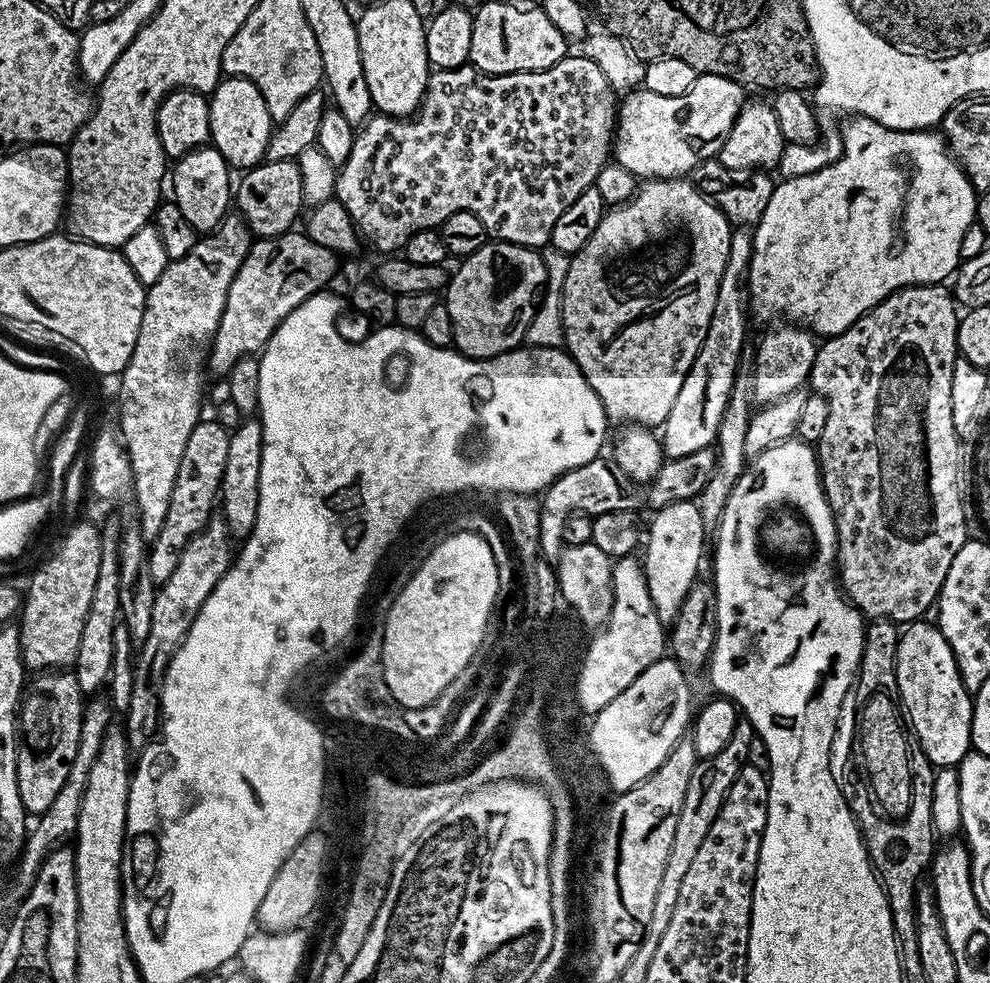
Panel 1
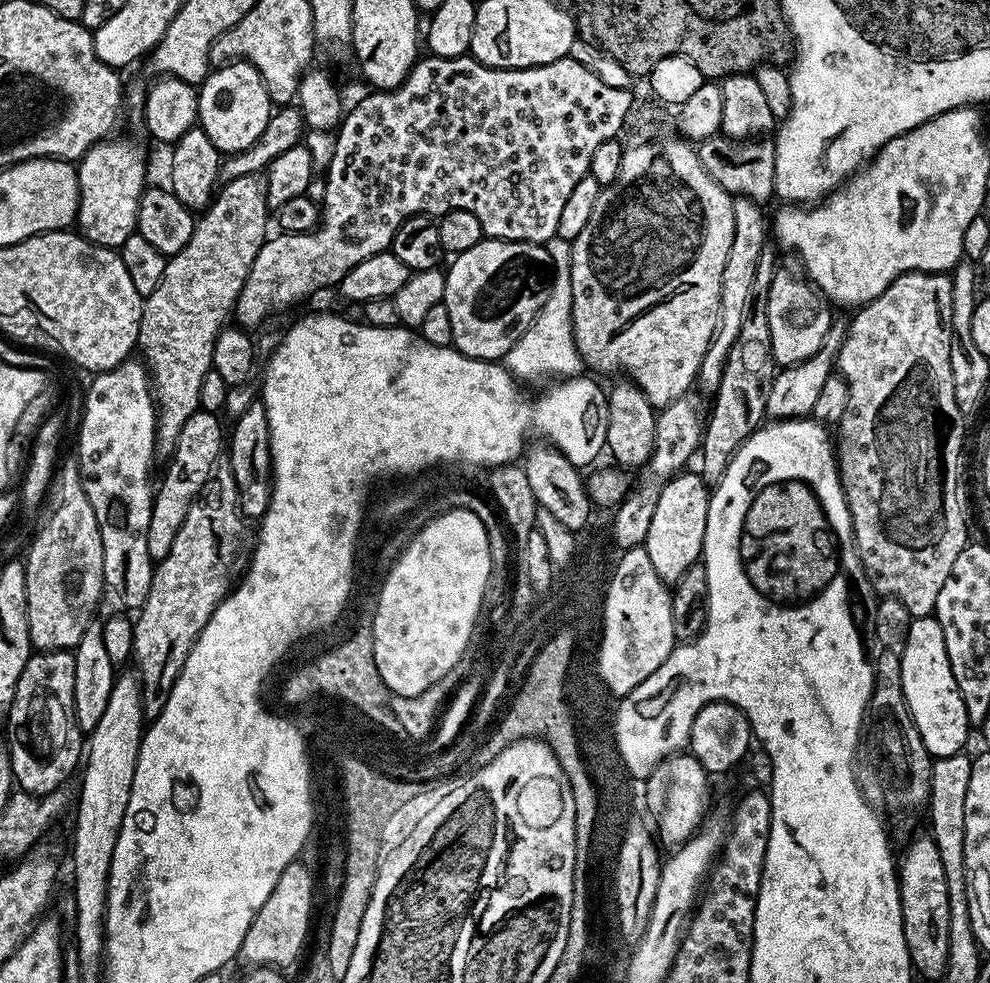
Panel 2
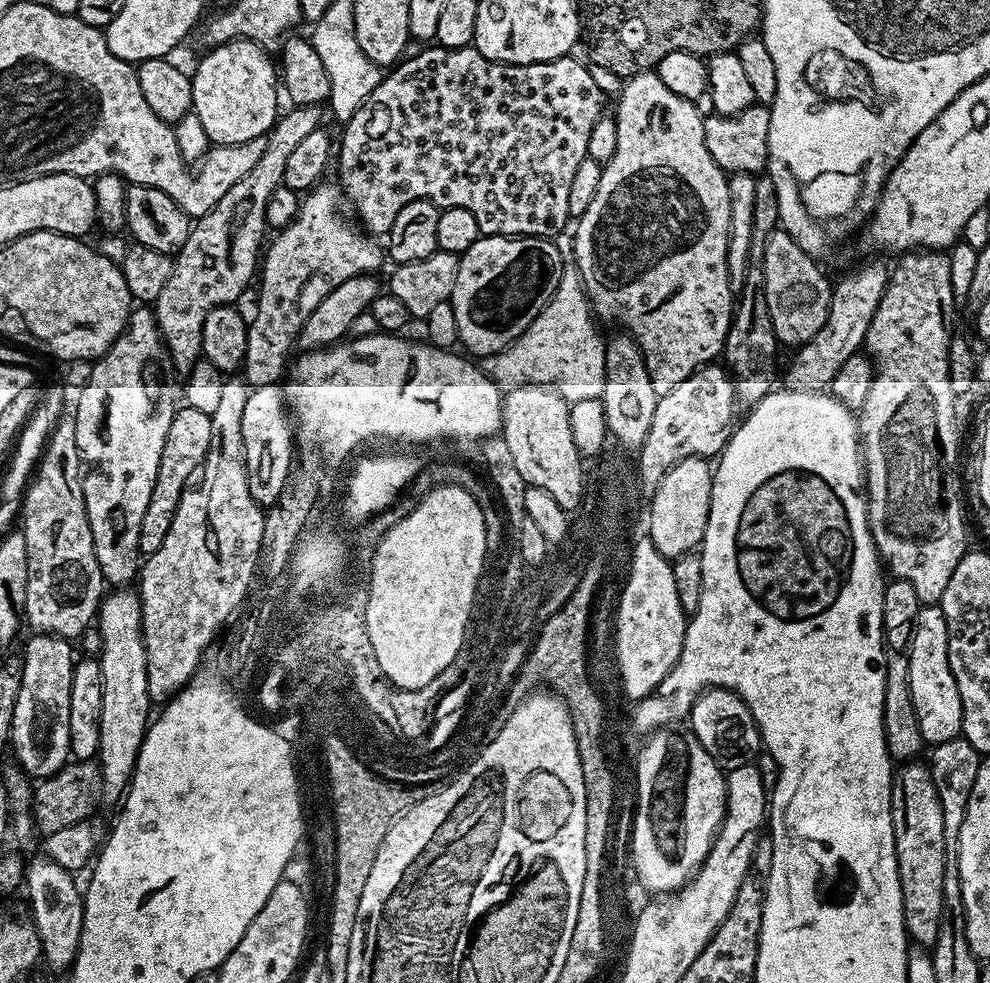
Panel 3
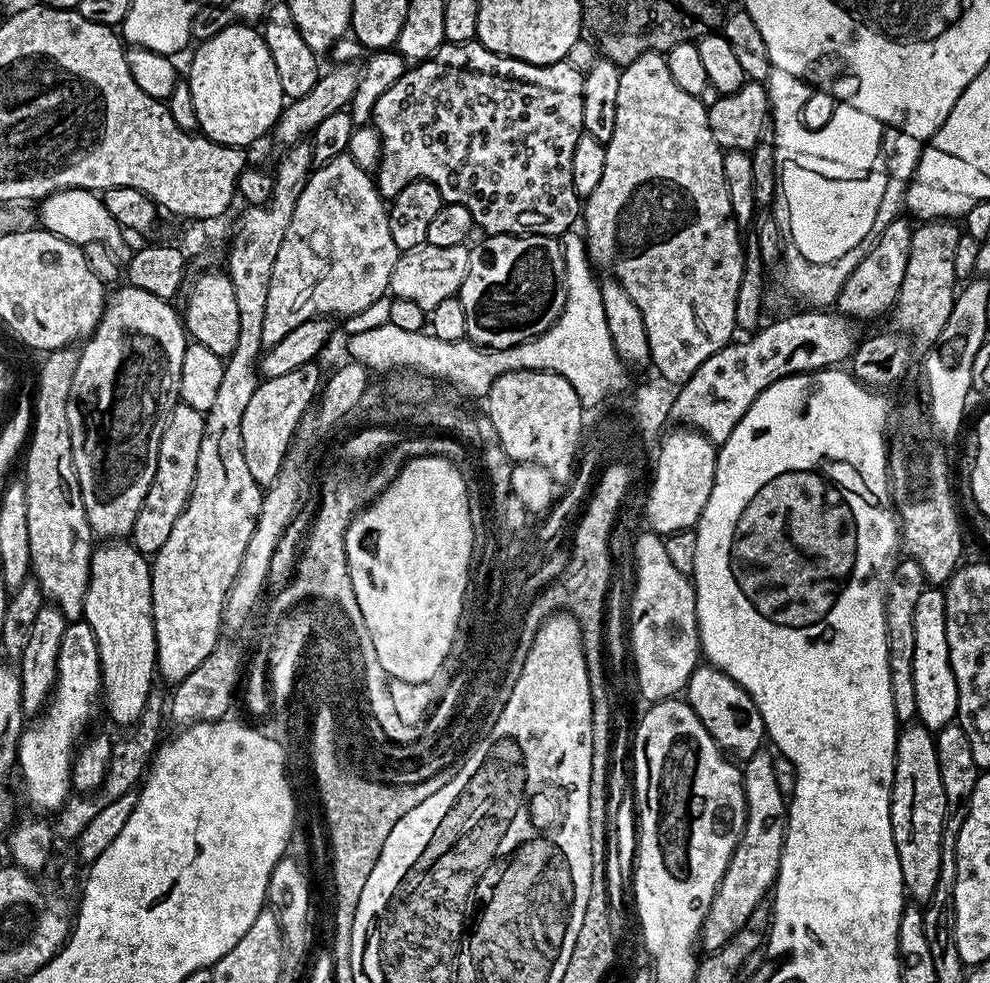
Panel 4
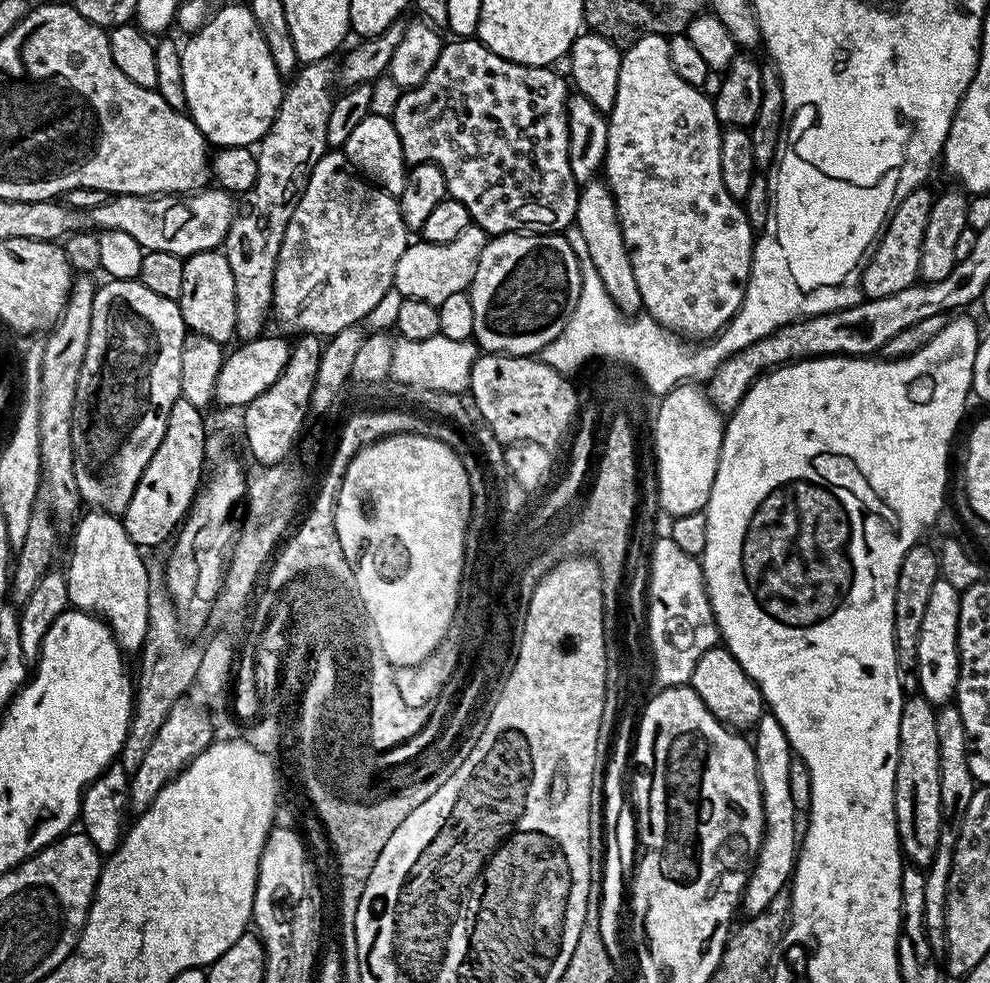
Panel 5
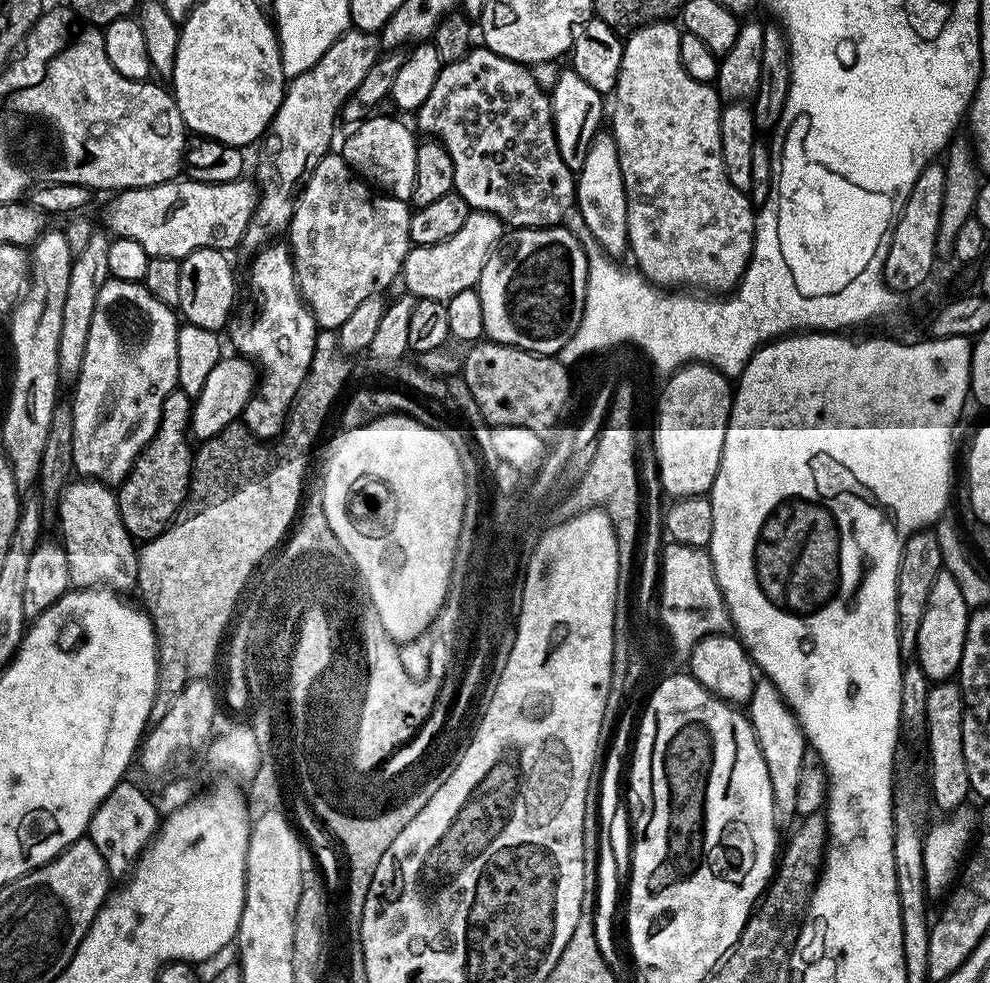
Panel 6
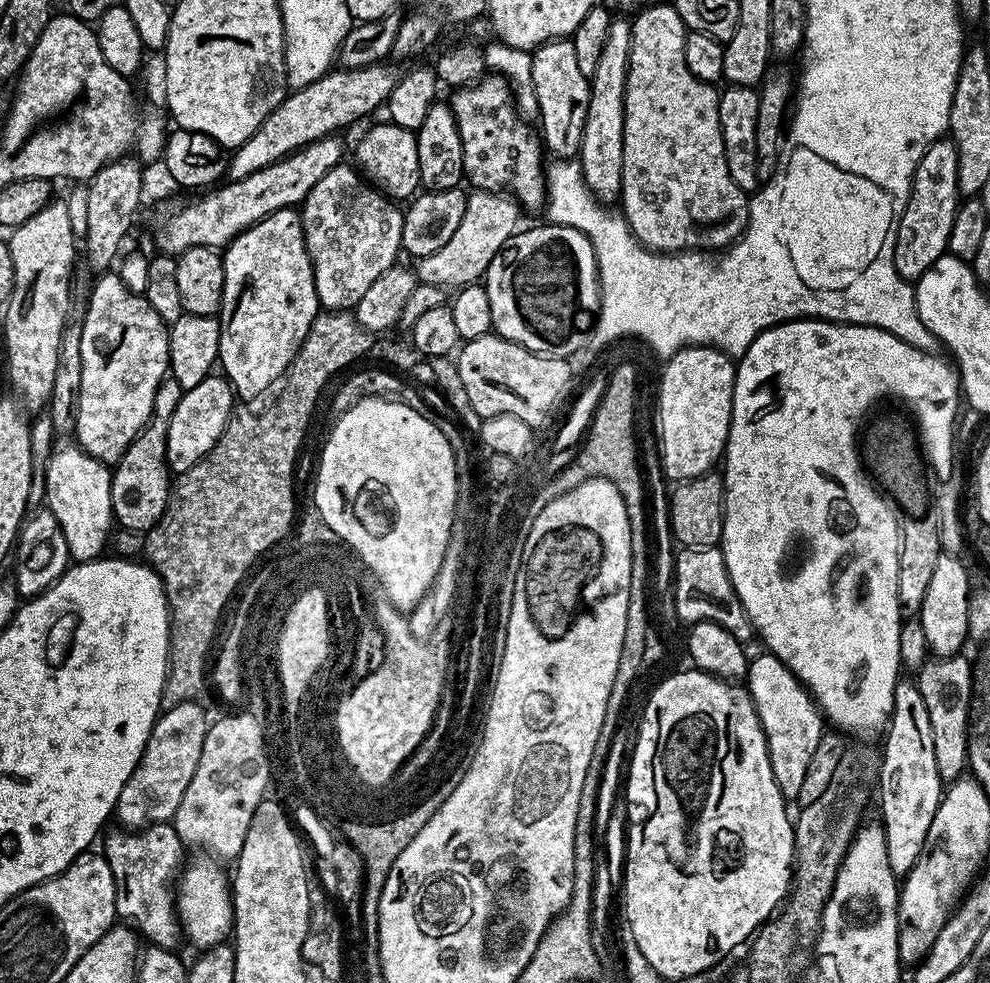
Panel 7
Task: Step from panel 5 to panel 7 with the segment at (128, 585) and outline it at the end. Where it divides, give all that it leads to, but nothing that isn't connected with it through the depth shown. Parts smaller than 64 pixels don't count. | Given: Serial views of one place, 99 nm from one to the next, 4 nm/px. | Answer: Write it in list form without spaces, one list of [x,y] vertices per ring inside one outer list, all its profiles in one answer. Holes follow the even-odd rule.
[[[57,447],[46,470],[46,508],[58,518],[66,534],[68,555],[73,561],[95,560],[108,544],[108,531],[114,528],[112,515],[112,472],[109,465],[86,454],[80,447]]]

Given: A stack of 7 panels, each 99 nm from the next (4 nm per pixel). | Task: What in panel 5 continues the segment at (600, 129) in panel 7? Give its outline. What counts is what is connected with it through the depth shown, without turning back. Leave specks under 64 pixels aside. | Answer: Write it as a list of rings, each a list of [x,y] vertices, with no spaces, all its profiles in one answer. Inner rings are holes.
[[[597,178],[580,188],[574,224],[582,230],[582,238],[590,250],[594,270],[598,270],[598,278],[602,278],[602,286],[606,286],[614,306],[618,306],[618,310],[625,314],[639,313],[644,303],[642,294],[638,294],[638,282],[634,279],[632,254],[622,238],[614,194],[603,179]]]

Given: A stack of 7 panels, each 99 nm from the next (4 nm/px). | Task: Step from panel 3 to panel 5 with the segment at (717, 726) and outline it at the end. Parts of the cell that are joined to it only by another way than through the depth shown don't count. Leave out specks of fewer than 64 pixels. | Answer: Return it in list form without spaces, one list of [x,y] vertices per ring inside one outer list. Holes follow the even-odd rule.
[[[723,646],[706,650],[706,654],[698,658],[690,686],[698,694],[698,698],[702,698],[706,710],[710,710],[710,714],[714,714],[718,722],[733,730],[755,729],[756,723],[766,714],[766,705],[758,686],[752,681],[750,674],[746,674],[746,670],[738,666],[738,658],[734,658],[734,654],[730,654]]]

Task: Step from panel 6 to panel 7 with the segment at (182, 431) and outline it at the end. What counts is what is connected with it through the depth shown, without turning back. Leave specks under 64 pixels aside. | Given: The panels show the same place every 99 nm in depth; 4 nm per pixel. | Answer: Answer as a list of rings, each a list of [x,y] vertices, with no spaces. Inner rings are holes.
[[[165,378],[160,383],[158,394],[154,398],[152,417],[148,419],[147,426],[138,433],[134,438],[134,442],[130,442],[126,454],[122,454],[120,461],[114,465],[114,471],[112,472],[112,515],[115,523],[119,527],[121,524],[128,532],[147,534],[160,521],[162,514],[166,510],[168,497],[174,483],[173,477],[170,475],[168,459],[166,458],[166,440],[170,430],[170,418],[174,418],[174,410],[178,410],[178,402],[184,397],[184,393],[185,389],[180,388],[178,382],[174,379]]]

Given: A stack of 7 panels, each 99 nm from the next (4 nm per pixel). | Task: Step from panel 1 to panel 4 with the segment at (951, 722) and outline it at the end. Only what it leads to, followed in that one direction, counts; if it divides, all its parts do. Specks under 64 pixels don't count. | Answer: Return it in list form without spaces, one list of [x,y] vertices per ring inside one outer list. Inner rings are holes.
[[[925,587],[914,618],[914,694],[916,715],[925,728],[939,730],[956,720],[958,686],[946,642],[946,598],[939,587]]]

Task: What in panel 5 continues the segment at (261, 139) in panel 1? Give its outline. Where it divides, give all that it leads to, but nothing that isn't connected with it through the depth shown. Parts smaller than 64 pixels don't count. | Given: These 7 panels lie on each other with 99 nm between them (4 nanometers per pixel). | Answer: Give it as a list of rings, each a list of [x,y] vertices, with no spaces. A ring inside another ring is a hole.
[[[234,2],[218,10],[187,40],[180,57],[188,115],[209,145],[220,148],[255,145],[270,130],[286,84],[274,66],[270,46],[266,46],[266,38],[262,38],[262,30],[258,30],[258,22],[247,3]]]

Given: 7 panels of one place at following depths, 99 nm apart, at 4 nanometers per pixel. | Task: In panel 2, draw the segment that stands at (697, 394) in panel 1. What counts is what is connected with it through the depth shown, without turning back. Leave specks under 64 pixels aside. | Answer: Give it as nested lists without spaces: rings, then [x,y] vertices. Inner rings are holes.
[[[737,196],[732,201],[732,209],[734,210],[734,242],[730,242],[730,254],[726,254],[726,266],[722,270],[720,321],[695,378],[698,388],[700,384],[699,391],[708,392],[707,394],[714,394],[718,390],[718,382],[722,382],[722,366],[726,366],[726,354],[730,354],[730,346],[734,346],[734,338],[738,338],[742,318],[746,318],[746,302],[750,302],[754,273],[758,271],[758,258],[762,258],[762,250],[770,238],[770,226],[769,223],[767,226],[764,222],[765,209],[761,205],[745,196]]]

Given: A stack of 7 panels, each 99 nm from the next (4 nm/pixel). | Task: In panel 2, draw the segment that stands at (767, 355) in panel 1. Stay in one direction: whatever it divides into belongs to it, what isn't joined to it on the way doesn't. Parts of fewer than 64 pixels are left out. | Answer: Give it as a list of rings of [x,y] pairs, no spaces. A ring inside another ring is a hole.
[[[777,267],[772,275],[768,313],[770,314],[770,346],[777,365],[797,364],[824,347],[826,334],[834,319],[833,305],[827,296],[811,283],[799,267]]]

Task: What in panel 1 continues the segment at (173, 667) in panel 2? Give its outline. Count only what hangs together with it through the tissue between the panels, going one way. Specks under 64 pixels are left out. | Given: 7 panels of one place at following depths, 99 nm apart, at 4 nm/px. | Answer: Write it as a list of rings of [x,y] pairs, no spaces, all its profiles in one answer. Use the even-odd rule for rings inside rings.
[[[212,518],[201,532],[193,536],[186,550],[182,550],[182,558],[178,558],[174,574],[170,574],[170,578],[166,578],[166,582],[157,587],[154,606],[150,610],[150,634],[146,634],[146,642],[139,645],[137,651],[140,653],[136,656],[136,693],[130,696],[127,718],[154,719],[153,721],[157,719],[160,684],[164,681],[170,658],[186,638],[206,598],[210,598],[220,579],[232,567],[233,559],[234,544],[228,535],[228,527],[223,519]]]

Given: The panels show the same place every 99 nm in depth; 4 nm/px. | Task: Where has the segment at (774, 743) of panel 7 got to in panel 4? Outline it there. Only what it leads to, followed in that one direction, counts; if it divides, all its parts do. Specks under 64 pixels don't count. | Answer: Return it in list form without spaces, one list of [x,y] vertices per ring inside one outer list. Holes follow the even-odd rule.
[[[761,750],[743,761],[744,797],[748,813],[742,838],[730,858],[730,866],[714,894],[714,902],[710,902],[710,910],[700,928],[698,944],[705,953],[717,952],[726,942],[730,942],[730,938],[734,938],[734,934],[746,926],[750,914],[754,914],[757,906],[765,903],[766,897],[773,891],[788,825],[788,800],[782,790],[778,790],[772,757],[771,751]]]

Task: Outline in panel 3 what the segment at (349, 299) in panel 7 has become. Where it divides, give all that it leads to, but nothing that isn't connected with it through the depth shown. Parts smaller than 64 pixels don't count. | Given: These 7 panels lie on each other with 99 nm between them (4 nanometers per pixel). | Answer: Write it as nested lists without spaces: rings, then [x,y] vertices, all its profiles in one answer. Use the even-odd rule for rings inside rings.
[[[326,180],[317,184],[301,199],[290,226],[281,229],[275,235],[277,237],[272,242],[269,241],[263,253],[259,298],[254,316],[251,316],[248,323],[246,358],[242,369],[243,379],[251,389],[281,381],[280,376],[283,372],[285,375],[288,366],[286,358],[292,346],[295,347],[306,318],[314,312],[318,303],[334,290],[335,286],[340,286],[348,278],[375,273],[382,262],[384,263],[384,250],[381,243],[358,228],[354,229],[340,216],[338,206],[340,200],[342,201],[342,191],[337,183],[330,184]]]

